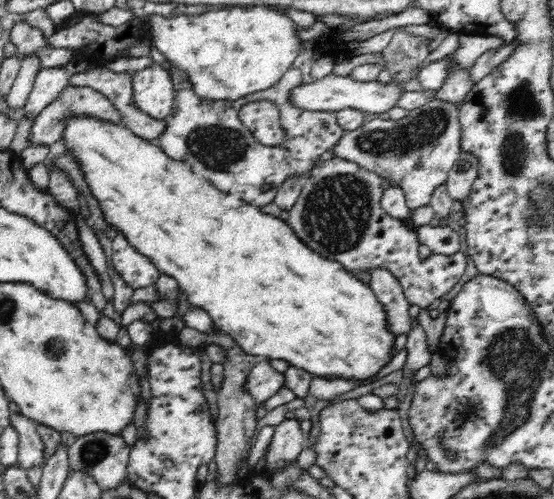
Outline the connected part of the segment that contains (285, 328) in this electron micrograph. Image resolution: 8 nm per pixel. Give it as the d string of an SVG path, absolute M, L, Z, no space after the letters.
M70 115L64 122L61 140L62 145L68 151L68 155L78 165L78 170L80 170L86 186L89 187L92 198L98 200L98 206L105 224L117 230L140 257L146 257L150 265L154 264L161 275L169 276L178 282L181 294L185 296L188 304L194 308L202 308L204 312L207 312L215 326L230 335L246 353L266 359L285 360L291 366L303 368L312 374L335 374L341 376L342 379L364 380L373 377L377 370L391 359L390 344L396 336L385 329L385 314L372 289L358 281L355 276L342 272L344 269L340 263L324 260L324 258L320 258L320 255L310 252L298 240L287 222L272 215L262 214L256 206L250 206L238 198L226 196L224 192L210 186L204 178L196 176L186 162L172 160L159 148L157 143L136 137L132 130L124 125L116 125L106 121L106 119L96 118L92 115Z

